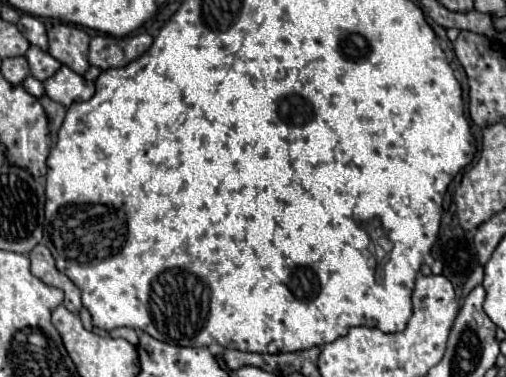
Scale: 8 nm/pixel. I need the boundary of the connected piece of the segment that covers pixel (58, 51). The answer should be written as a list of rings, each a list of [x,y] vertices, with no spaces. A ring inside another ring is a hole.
[[[59,23],[49,31],[49,53],[75,73],[83,75],[89,69],[87,63],[89,35],[81,27]]]

